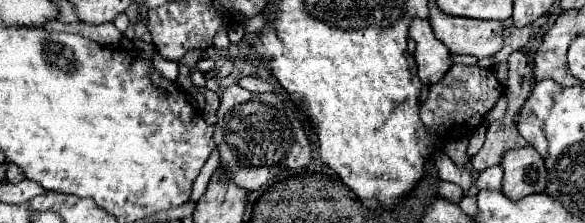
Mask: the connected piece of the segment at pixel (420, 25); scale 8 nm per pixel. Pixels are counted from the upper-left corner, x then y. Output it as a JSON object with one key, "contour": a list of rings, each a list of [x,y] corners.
{"contour":[[[423,19],[413,21],[409,35],[417,41],[415,61],[417,61],[419,79],[425,85],[437,83],[447,73],[447,69],[451,67],[449,49],[433,35],[431,25]]]}

